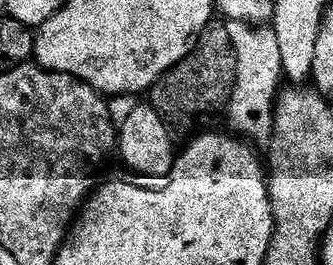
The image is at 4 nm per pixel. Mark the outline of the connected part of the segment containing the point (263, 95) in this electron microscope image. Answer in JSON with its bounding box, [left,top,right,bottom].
[226,21,284,144]

